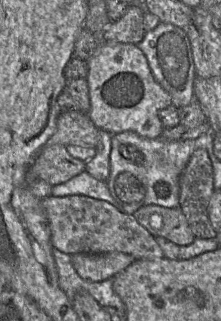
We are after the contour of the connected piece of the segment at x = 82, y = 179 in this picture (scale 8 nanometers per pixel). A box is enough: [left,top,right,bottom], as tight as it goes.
[51,171,124,212]

